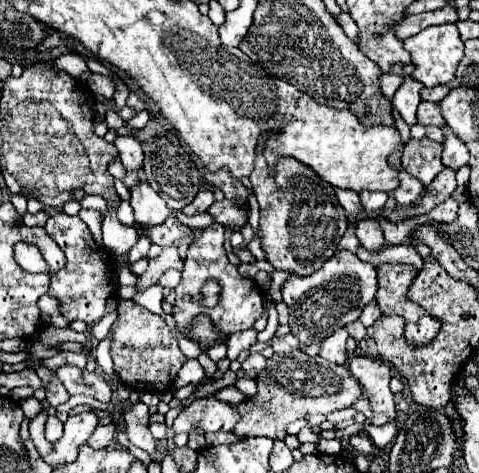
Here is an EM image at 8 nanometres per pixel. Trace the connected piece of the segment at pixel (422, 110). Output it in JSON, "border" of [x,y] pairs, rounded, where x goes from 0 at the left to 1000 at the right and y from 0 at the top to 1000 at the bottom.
{"border":[[[879,216],[871,228],[871,262],[891,266],[891,262],[908,262],[908,266],[925,266],[925,245],[916,237],[916,224],[908,216]]]}

